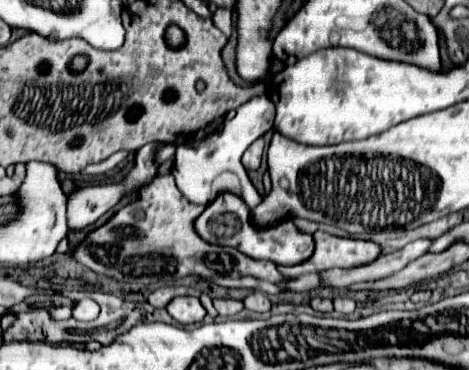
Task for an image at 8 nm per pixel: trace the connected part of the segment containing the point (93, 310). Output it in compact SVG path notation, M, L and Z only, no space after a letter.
M81 299L73 305L73 319L77 321L93 321L99 315L99 305L93 299Z

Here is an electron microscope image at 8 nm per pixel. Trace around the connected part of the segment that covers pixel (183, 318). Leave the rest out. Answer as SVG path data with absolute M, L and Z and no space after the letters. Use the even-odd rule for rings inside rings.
M175 297L169 305L167 305L169 315L179 321L181 325L193 325L193 323L201 323L203 317L207 315L205 307L201 305L201 301L197 297Z

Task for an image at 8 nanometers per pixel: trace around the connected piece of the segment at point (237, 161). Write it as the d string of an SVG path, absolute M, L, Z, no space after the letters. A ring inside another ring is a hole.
M253 97L237 109L235 117L227 123L223 123L215 133L211 133L207 139L185 143L177 147L175 153L175 169L171 169L175 183L179 187L179 191L185 195L185 199L189 199L195 205L203 205L207 207L209 203L215 201L217 195L221 193L233 193L237 197L241 197L247 207L257 207L261 203L261 195L257 193L257 189L253 187L253 183L247 177L247 171L241 163L241 157L245 153L245 149L263 133L267 133L273 127L273 119L275 119L275 105L269 97Z

